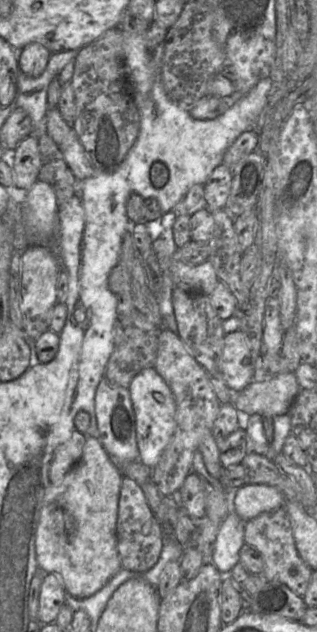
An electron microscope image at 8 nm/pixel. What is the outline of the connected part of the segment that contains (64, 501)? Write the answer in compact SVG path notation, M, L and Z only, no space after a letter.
M86 436L80 461L58 486L47 488L36 531L36 559L43 573L53 573L62 582L65 591L73 597L84 599L102 589L122 568L116 539L118 503L122 472L112 461L99 439Z

